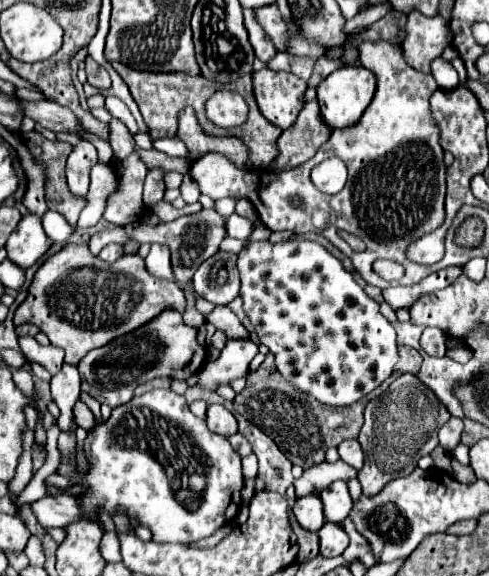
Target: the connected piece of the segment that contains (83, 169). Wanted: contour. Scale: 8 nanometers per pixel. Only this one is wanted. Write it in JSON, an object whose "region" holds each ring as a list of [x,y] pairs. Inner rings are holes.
{"region":[[[81,141],[73,147],[67,159],[67,185],[77,197],[85,197],[89,187],[89,171],[97,163],[97,149],[89,141]]]}

